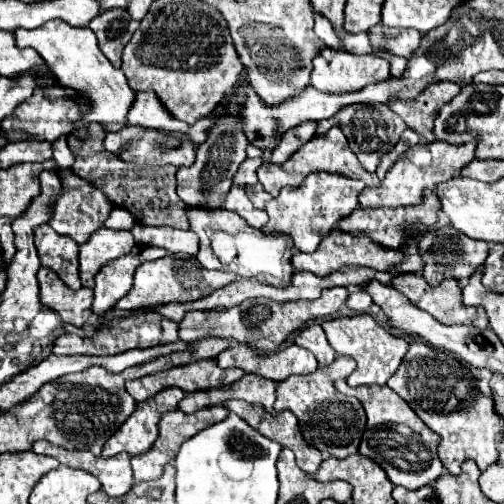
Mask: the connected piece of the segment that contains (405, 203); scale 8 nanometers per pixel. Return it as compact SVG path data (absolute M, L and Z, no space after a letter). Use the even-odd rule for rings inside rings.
M432 141L428 145L414 145L410 147L396 165L388 171L388 175L382 179L380 187L366 187L358 201L360 209L378 209L378 207L412 207L420 205L424 201L424 191L434 189L436 185L452 179L460 173L464 165L468 165L474 159L474 147L476 141L464 143L464 145L450 145L446 141Z

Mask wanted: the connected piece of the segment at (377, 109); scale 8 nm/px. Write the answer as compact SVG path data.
M358 103L356 105L358 127L358 153L366 171L376 171L384 153L394 149L400 135L406 131L406 123L390 111L384 103Z

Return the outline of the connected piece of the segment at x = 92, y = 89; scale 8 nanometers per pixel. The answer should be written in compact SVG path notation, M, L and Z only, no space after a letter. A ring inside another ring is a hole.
M64 21L58 23L46 23L38 29L26 31L18 29L14 31L16 45L18 47L32 47L40 53L48 69L56 75L56 79L62 85L68 85L72 89L78 89L80 93L86 95L90 109L86 113L86 121L96 121L104 125L106 133L116 133L126 127L126 115L132 107L134 101L134 91L128 87L126 77L120 69L114 69L112 63L100 53L96 35L88 27L72 27Z

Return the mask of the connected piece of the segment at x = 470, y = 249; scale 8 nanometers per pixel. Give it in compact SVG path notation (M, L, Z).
M450 229L442 231L428 231L420 237L420 257L424 261L422 275L426 277L428 285L438 285L444 279L468 279L488 255L489 245L482 240L473 240L464 237L462 233L454 233Z

